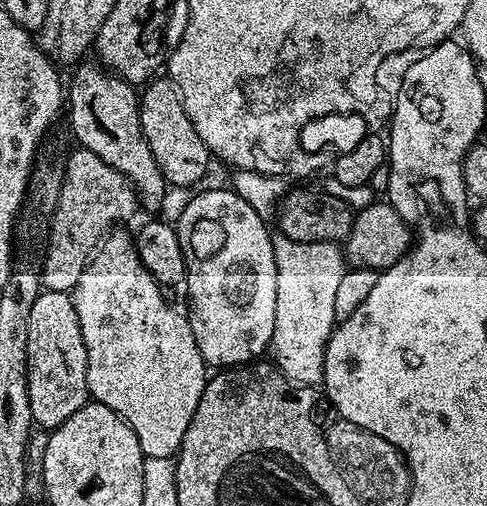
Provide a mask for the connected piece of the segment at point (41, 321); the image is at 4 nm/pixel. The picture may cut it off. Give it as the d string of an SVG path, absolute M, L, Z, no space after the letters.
M40 292L29 314L29 407L31 420L44 431L56 429L73 411L88 404L87 352L71 293Z

